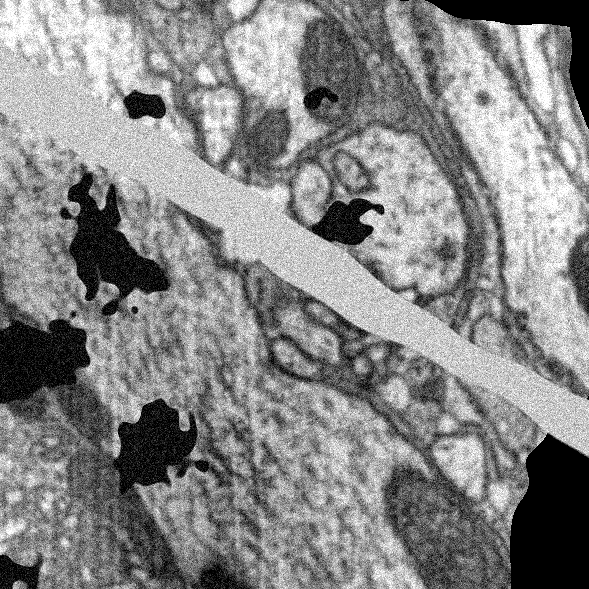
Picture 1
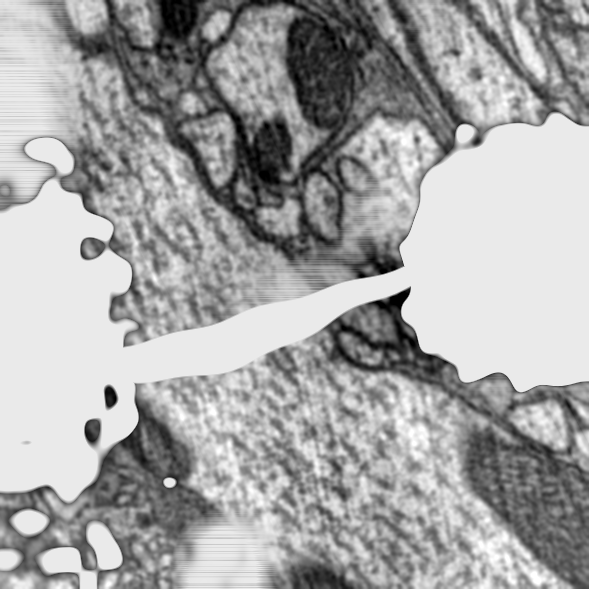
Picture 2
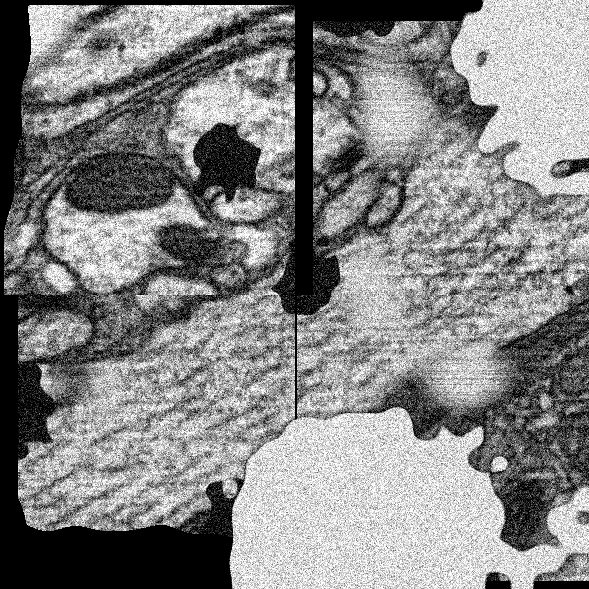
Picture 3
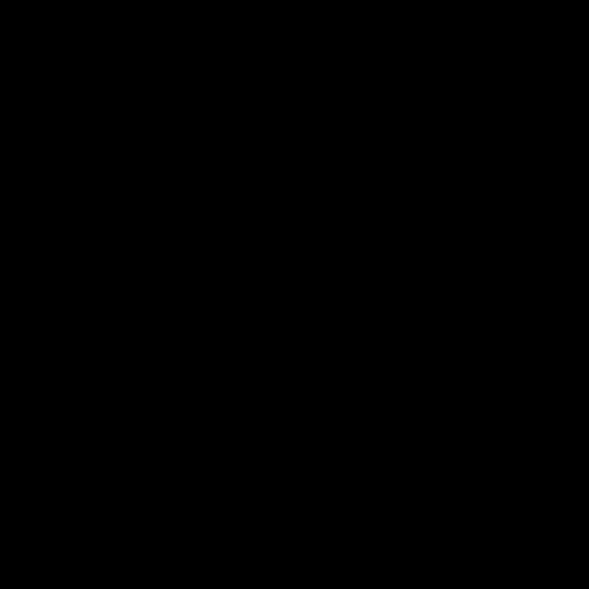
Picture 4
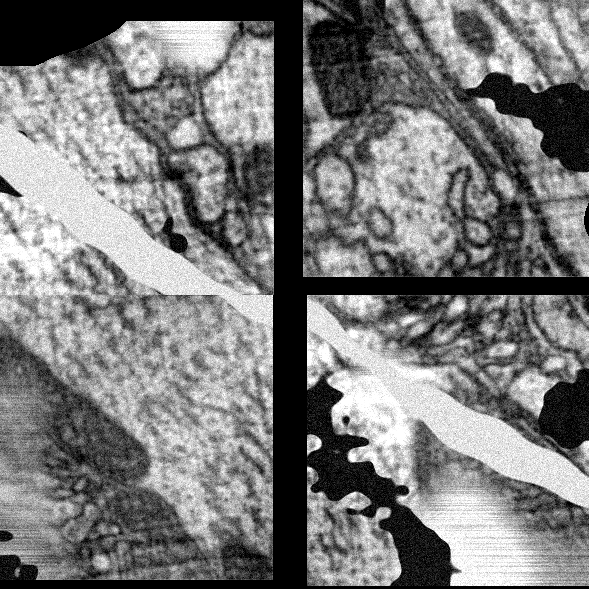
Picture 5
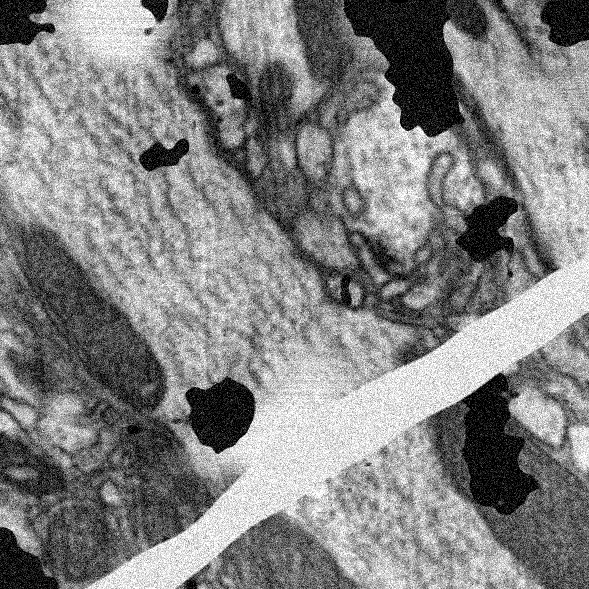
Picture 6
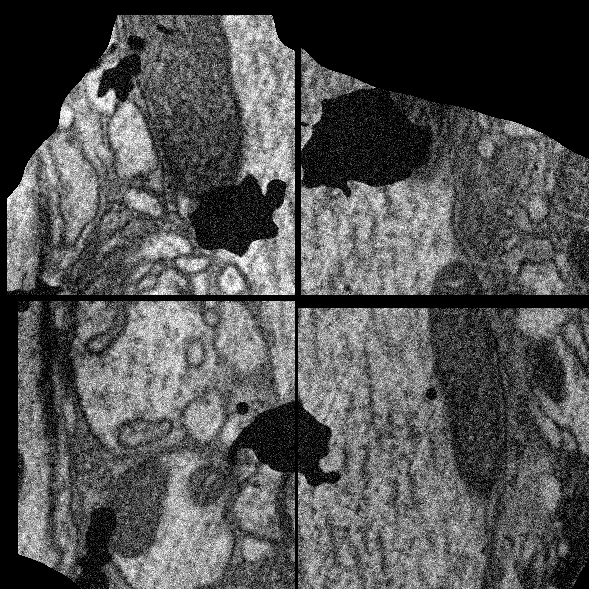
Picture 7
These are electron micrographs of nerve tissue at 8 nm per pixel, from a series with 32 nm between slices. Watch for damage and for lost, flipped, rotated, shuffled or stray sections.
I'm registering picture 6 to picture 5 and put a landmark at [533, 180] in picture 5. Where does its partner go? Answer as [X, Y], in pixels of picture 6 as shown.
[519, 173]

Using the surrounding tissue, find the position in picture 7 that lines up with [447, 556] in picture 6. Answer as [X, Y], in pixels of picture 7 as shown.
[279, 56]

